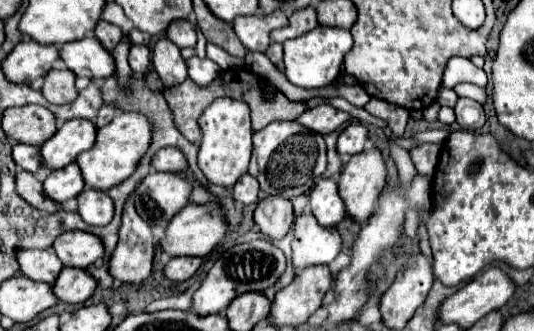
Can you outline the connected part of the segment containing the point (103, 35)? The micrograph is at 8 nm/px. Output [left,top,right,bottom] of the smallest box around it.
[94,20,124,50]

